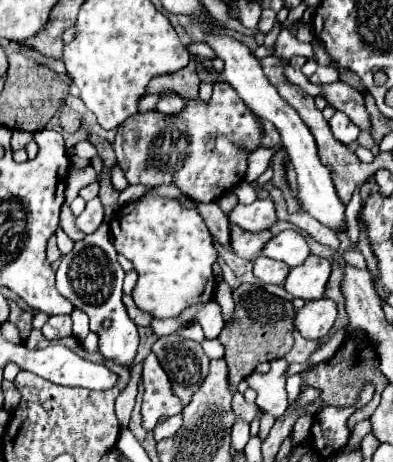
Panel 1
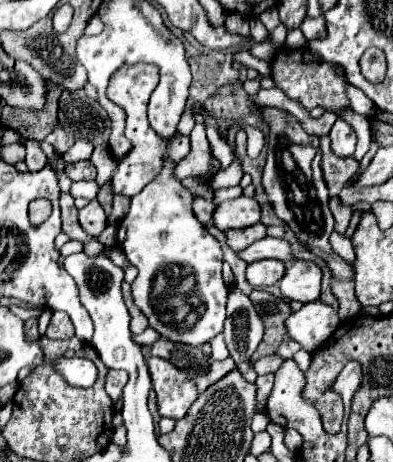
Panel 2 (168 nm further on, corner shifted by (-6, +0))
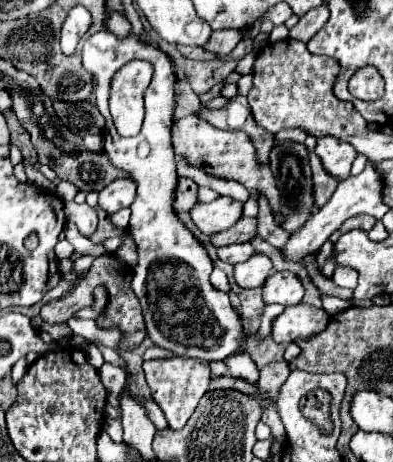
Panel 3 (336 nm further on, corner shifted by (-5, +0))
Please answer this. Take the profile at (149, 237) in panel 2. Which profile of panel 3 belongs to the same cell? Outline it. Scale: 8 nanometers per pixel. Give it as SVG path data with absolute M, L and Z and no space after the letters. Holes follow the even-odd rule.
M111 31L93 33L83 45L83 67L95 77L97 109L107 117L103 133L103 151L111 165L129 173L137 181L137 197L131 205L129 235L137 245L139 261L133 269L133 293L141 301L149 339L181 357L197 357L205 361L223 361L237 351L241 323L231 309L229 295L217 291L211 283L213 261L201 241L187 229L173 209L177 191L177 157L171 143L171 125L175 121L175 65L173 59L157 45L141 41L129 33L125 39ZM143 59L155 67L155 77L145 91L145 123L139 135L121 137L109 113L109 83L117 69L127 61Z

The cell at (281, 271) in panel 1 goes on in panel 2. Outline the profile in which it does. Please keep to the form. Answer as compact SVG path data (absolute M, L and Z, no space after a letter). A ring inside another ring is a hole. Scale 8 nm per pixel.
M262 259L258 263L250 263L246 269L246 279L254 287L276 285L286 271L286 263L274 259Z

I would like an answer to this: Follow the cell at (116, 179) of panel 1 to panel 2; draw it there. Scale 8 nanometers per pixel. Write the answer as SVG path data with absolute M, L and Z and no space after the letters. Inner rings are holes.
M114 195L114 209L108 217L108 225L118 225L122 221L122 217L126 217L130 207L130 199L124 195Z

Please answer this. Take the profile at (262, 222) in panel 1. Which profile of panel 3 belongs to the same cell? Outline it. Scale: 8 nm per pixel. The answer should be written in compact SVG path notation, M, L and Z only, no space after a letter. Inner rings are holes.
M217 197L211 203L199 203L193 207L191 219L205 235L215 235L231 229L243 217L243 203L231 197Z

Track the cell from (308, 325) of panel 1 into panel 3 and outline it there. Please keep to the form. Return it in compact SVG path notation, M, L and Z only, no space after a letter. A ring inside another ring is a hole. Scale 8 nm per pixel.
M299 303L287 307L275 321L271 337L277 343L291 343L295 339L307 339L321 333L329 325L331 315L325 309Z

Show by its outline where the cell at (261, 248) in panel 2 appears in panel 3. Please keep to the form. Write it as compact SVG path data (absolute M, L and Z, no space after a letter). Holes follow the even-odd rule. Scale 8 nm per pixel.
M241 243L241 245L227 245L227 247L221 247L217 249L217 255L221 261L225 263L231 263L231 265L237 265L237 263L243 263L247 261L251 255L255 255L255 247L251 243Z

